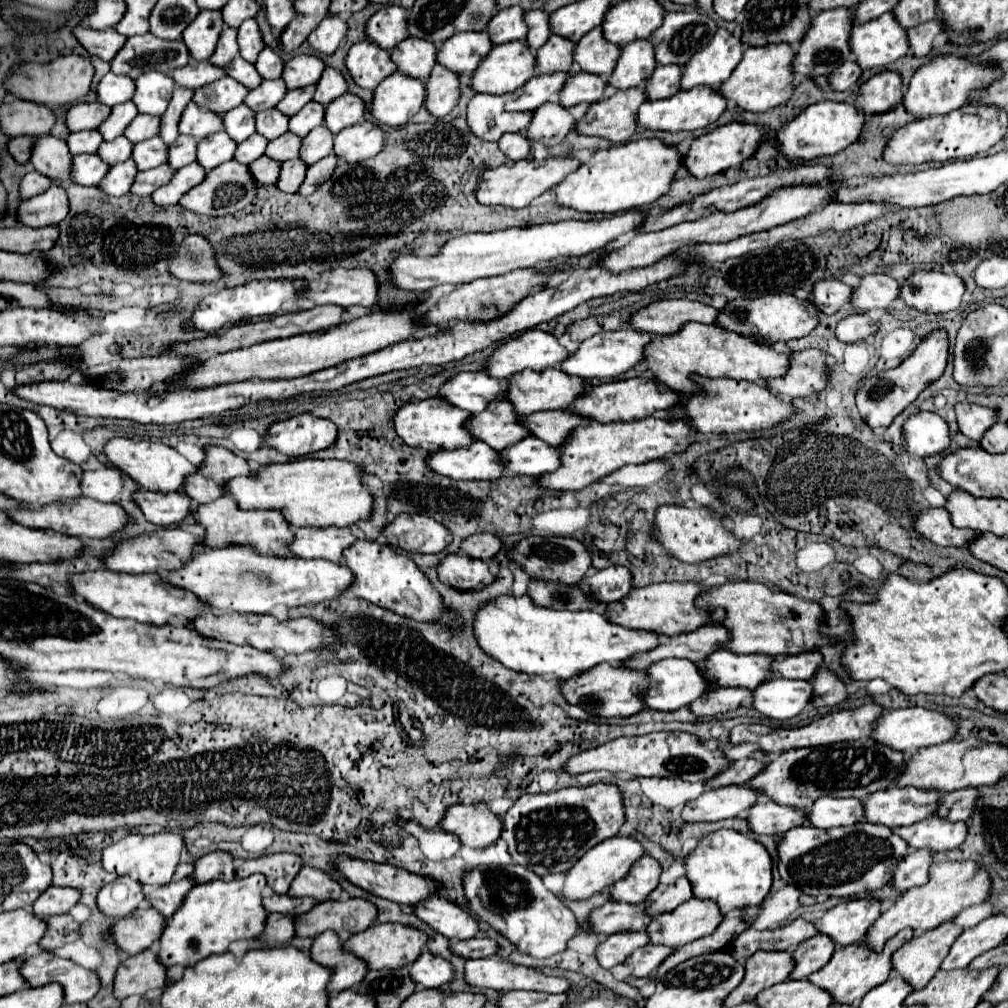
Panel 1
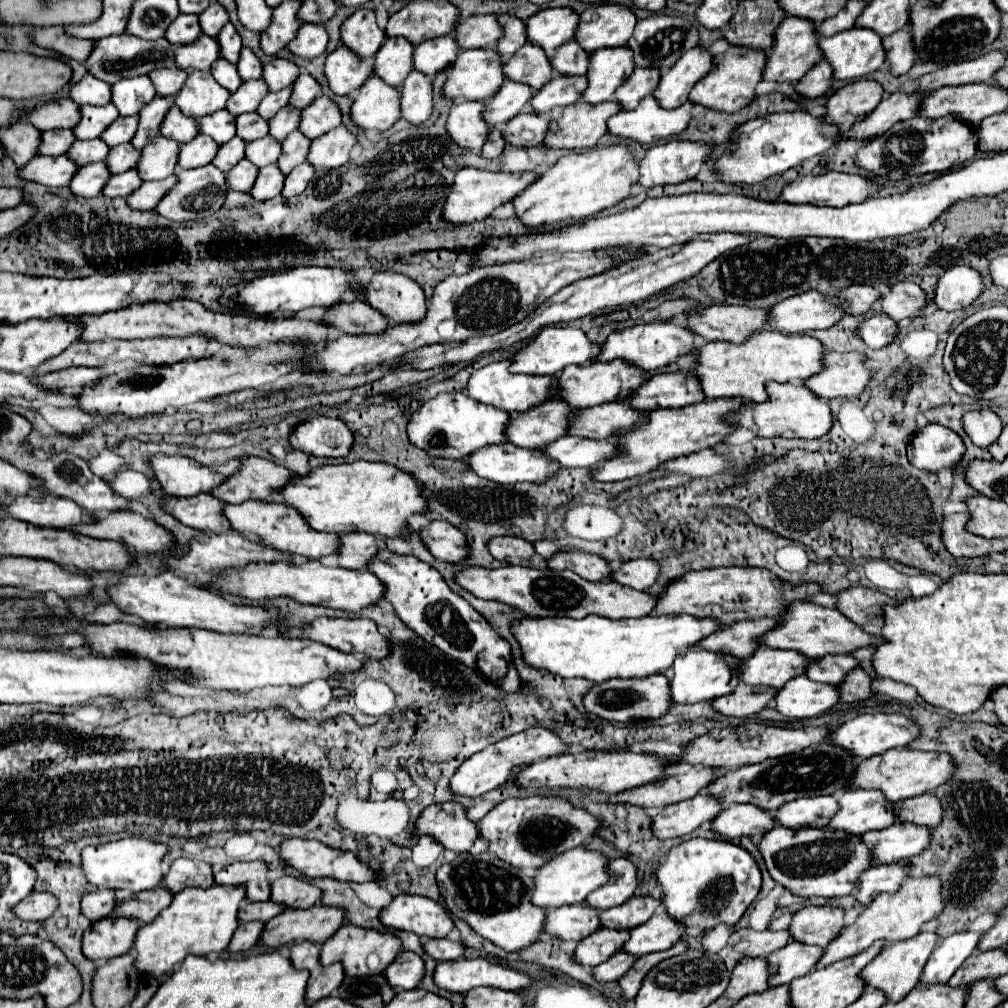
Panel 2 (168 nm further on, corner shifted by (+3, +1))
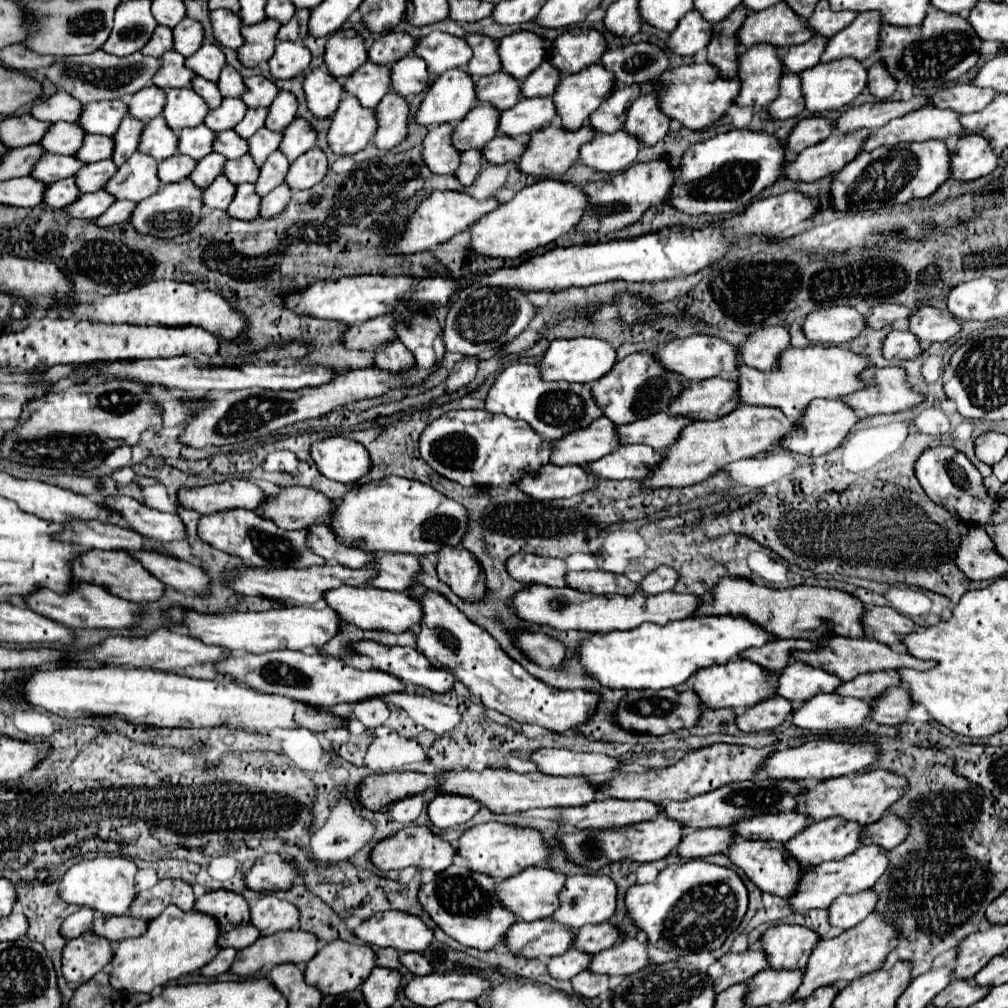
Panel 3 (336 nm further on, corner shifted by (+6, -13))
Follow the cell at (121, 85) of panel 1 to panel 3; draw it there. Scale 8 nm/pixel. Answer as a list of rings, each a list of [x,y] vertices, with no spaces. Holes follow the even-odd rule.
[[[58,90],[52,98],[38,102],[30,112],[34,114],[34,118],[46,122],[58,122],[58,120],[76,122],[82,116],[82,108],[84,104],[78,98],[72,98],[64,90]]]

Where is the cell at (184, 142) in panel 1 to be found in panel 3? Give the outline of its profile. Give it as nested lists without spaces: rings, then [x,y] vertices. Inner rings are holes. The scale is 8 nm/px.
[[[132,154],[124,166],[118,168],[118,174],[106,184],[106,192],[114,194],[118,200],[146,200],[156,194],[162,186],[158,178],[158,160],[148,154]]]

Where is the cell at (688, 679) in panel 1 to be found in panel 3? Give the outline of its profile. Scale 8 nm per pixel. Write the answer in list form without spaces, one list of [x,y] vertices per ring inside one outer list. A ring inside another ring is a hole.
[[[734,660],[728,662],[726,666],[710,666],[710,670],[698,670],[692,678],[676,686],[676,690],[694,690],[696,696],[700,698],[702,708],[716,710],[716,708],[748,708],[764,698],[774,696],[774,690],[770,690],[770,674],[768,670],[762,670],[762,666],[748,662],[748,660]]]

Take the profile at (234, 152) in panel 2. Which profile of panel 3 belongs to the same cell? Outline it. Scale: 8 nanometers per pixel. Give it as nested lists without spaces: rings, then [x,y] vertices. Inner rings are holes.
[[[218,152],[208,154],[206,158],[200,160],[200,164],[194,168],[194,174],[190,174],[190,178],[196,186],[208,188],[224,172],[224,164],[226,164],[226,158],[222,158],[222,154]]]

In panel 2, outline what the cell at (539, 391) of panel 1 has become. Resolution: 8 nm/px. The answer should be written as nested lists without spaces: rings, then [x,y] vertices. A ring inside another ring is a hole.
[[[611,360],[611,362],[593,362],[593,364],[585,364],[585,366],[569,366],[563,370],[561,378],[559,378],[559,396],[561,400],[573,404],[579,404],[575,408],[589,408],[605,404],[605,402],[615,402],[617,398],[621,402],[627,402],[641,384],[645,384],[645,380],[649,380],[649,372],[645,372],[643,368],[637,368],[633,364],[627,364],[627,360]]]

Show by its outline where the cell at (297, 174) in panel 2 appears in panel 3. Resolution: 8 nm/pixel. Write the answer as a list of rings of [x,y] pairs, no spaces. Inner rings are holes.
[[[282,184],[274,192],[266,194],[262,198],[262,218],[274,218],[274,216],[282,214],[284,208],[288,206],[290,198],[292,198],[292,190],[286,184]]]

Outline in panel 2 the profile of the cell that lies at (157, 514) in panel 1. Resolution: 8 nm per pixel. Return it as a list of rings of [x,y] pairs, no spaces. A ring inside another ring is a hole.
[[[197,494],[193,498],[165,498],[165,510],[173,514],[185,526],[197,530],[211,530],[215,534],[229,532],[229,520],[221,516],[221,508],[225,506],[223,500],[215,498],[213,494]]]

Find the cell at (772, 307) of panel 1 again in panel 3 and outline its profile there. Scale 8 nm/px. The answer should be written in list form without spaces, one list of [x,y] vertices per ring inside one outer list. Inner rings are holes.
[[[850,306],[818,308],[804,318],[802,330],[812,344],[844,344],[866,328],[864,316]]]

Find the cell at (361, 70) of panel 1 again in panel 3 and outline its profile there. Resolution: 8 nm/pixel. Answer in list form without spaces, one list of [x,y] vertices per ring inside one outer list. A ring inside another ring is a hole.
[[[314,68],[304,80],[304,92],[308,98],[308,108],[318,118],[330,118],[344,96],[342,82],[332,78],[326,68]]]

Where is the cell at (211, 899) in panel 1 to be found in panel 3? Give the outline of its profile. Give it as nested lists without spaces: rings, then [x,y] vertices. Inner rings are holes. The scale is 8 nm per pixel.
[[[168,906],[158,920],[148,922],[148,932],[138,938],[118,942],[112,960],[110,984],[122,992],[152,992],[156,986],[164,986],[184,974],[200,970],[212,962],[218,954],[220,926],[210,914],[198,910],[184,912],[178,906]]]

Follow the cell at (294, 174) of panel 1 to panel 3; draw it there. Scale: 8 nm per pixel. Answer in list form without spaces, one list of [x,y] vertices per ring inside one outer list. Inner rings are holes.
[[[242,184],[238,186],[238,194],[234,196],[234,202],[228,206],[228,214],[240,220],[258,220],[260,218],[260,202],[262,198],[256,194],[254,184]]]

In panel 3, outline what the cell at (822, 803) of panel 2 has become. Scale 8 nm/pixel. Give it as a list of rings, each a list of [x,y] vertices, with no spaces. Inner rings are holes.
[[[788,812],[774,816],[764,814],[746,822],[738,822],[738,826],[734,826],[734,832],[746,840],[774,840],[784,844],[806,830],[806,826],[810,826],[810,818],[806,814]]]

